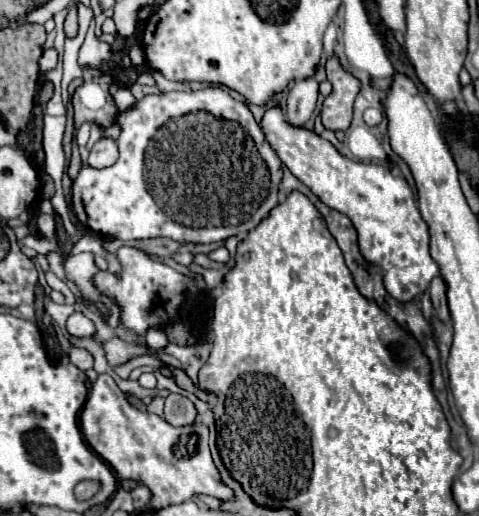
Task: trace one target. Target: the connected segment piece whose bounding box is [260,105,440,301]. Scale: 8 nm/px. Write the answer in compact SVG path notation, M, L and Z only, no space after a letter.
M280 105L268 107L264 111L260 127L262 127L264 135L266 135L266 141L276 151L276 155L282 159L282 163L292 171L292 175L296 175L304 185L308 185L310 191L314 195L318 195L328 207L332 207L332 209L336 209L336 211L350 217L350 221L354 223L356 231L358 231L358 243L360 243L360 251L362 251L364 259L368 259L370 263L380 265L386 271L384 273L386 291L398 301L412 301L414 297L422 295L428 289L430 281L440 273L440 267L430 257L430 251L428 251L428 227L420 217L420 211L418 211L416 201L414 201L414 193L412 193L410 185L406 183L406 179L394 177L390 173L390 169L384 167L384 165L360 163L360 161L344 157L330 141L324 141L314 131L308 131L306 127L292 125L286 119L286 111Z

